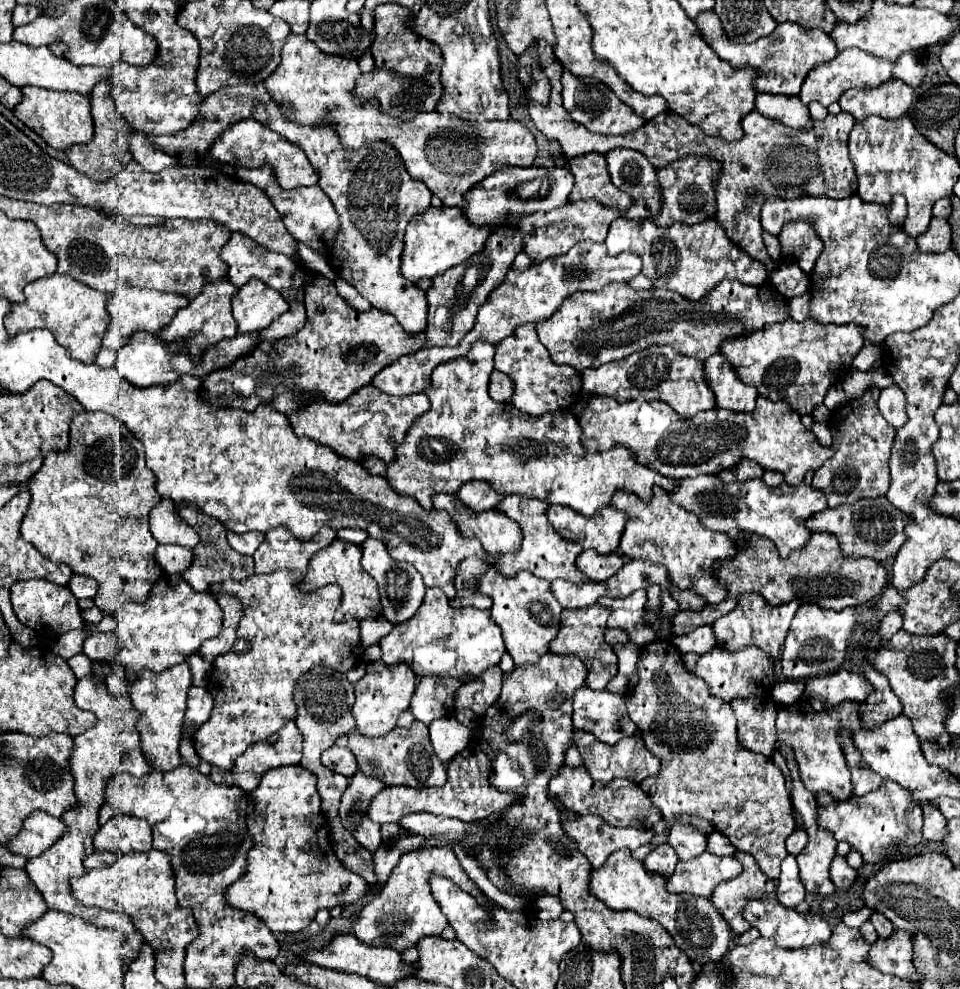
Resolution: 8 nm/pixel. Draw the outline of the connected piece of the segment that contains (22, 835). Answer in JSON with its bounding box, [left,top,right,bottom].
[4,811,68,859]

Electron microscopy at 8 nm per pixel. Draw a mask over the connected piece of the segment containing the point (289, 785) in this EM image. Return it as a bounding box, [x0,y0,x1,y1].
[224,765,368,933]

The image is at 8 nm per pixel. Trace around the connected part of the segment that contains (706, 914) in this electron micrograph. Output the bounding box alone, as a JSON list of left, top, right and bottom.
[588,849,734,963]

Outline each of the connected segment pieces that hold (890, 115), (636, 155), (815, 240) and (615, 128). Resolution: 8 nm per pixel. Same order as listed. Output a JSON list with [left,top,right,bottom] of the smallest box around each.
[[840,79,914,121],[606,149,662,215],[778,221,822,273],[562,69,644,135]]

